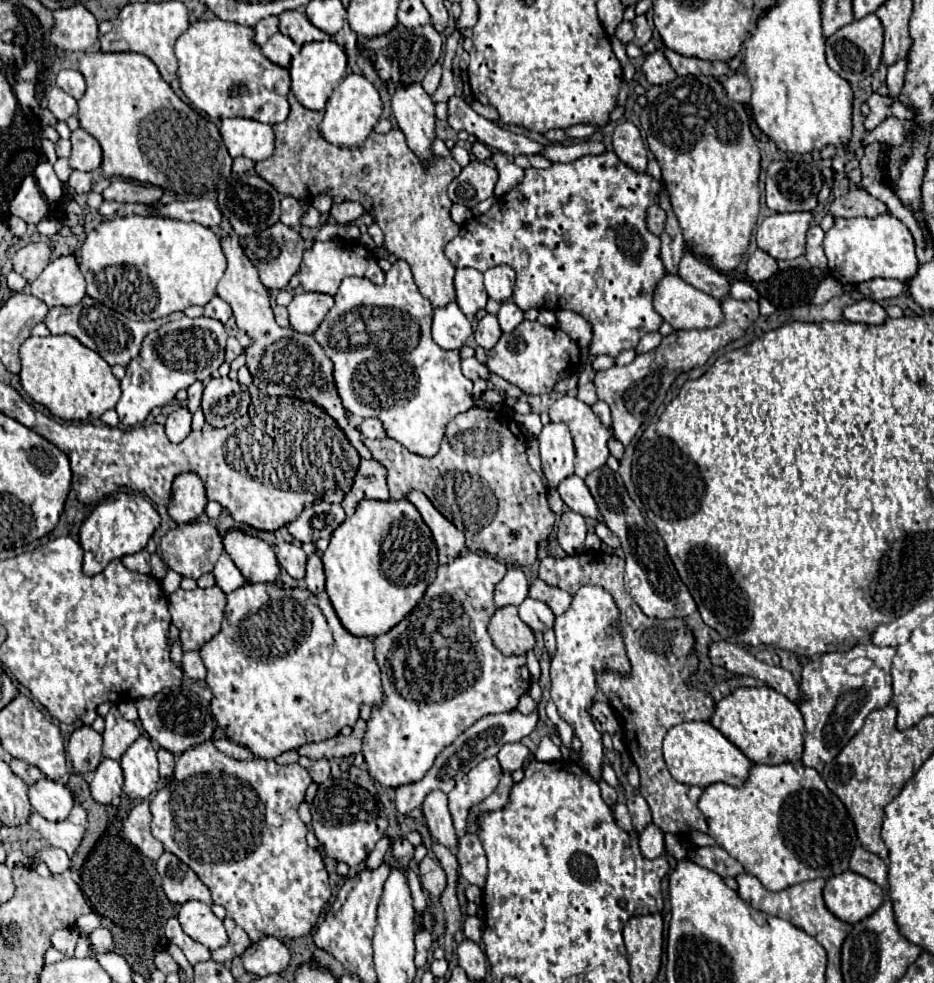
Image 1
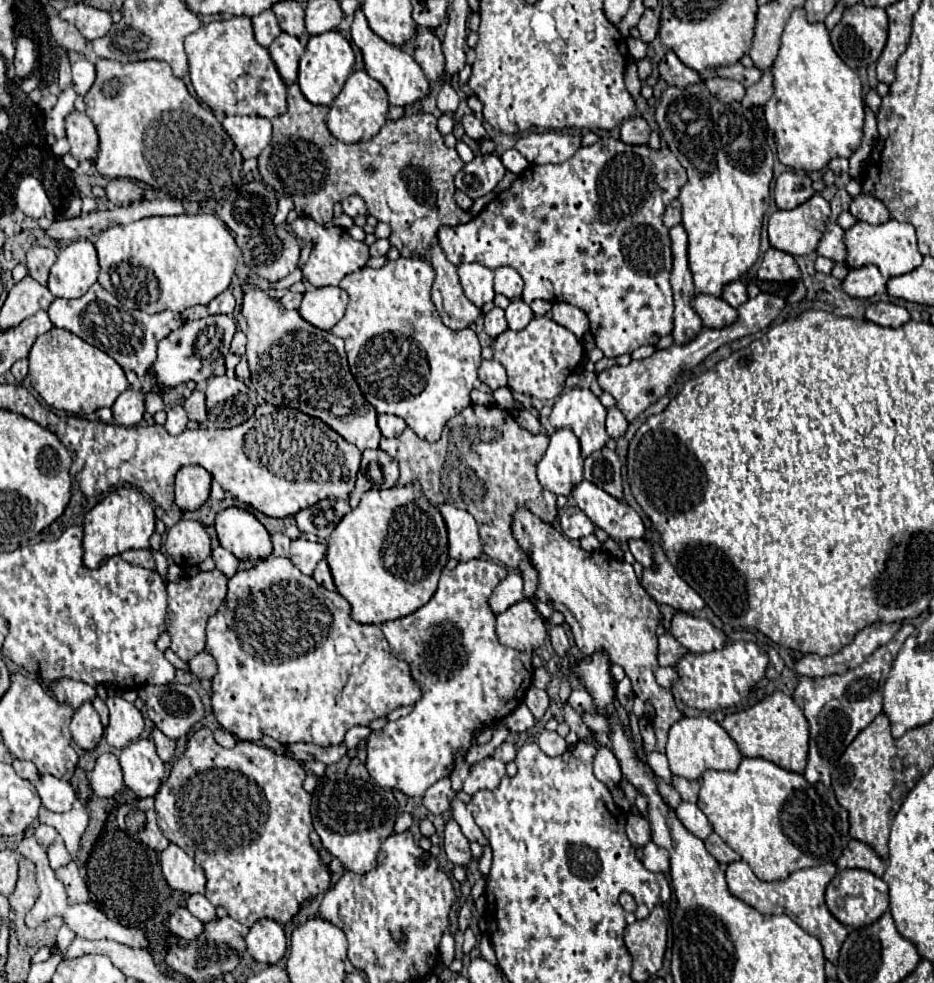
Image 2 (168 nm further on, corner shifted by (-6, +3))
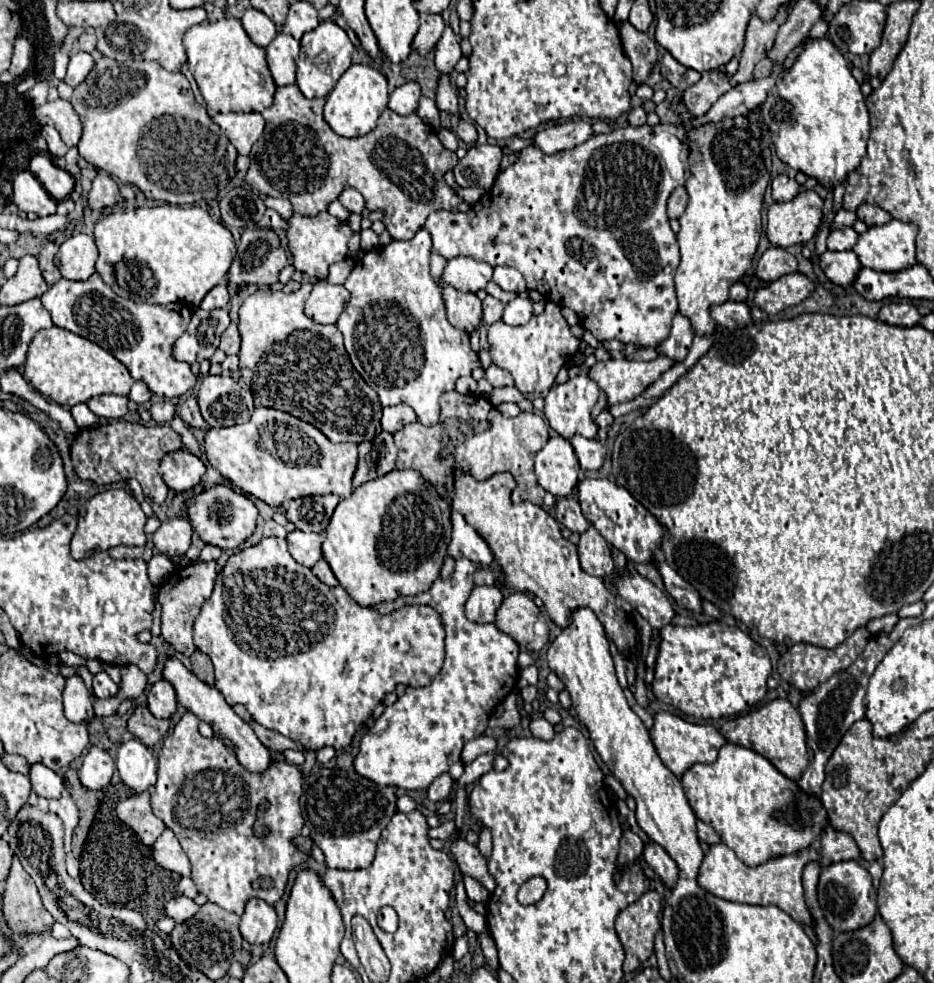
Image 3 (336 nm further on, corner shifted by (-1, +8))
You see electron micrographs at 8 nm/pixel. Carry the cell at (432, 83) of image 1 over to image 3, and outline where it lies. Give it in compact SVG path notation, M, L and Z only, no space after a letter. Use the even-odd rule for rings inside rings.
M421 13L419 17L421 17L421 27L419 27L419 31L413 39L413 49L421 57L425 57L429 51L435 49L437 41L443 35L445 25L443 25L443 19L441 19L439 13L435 13L435 15L433 13Z

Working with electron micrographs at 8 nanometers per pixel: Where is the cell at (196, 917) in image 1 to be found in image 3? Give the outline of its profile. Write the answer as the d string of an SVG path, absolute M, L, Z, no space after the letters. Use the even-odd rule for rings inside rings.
M181 877L181 881L179 881L179 893L183 893L189 899L195 899L199 895L195 883L191 879L187 879L187 877Z

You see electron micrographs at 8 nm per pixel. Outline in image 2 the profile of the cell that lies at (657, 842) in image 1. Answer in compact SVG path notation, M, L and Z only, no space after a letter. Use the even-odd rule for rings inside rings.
M648 842L644 846L644 866L650 872L662 872L668 874L670 872L670 860L668 860L668 852L660 846L656 846L654 842Z

